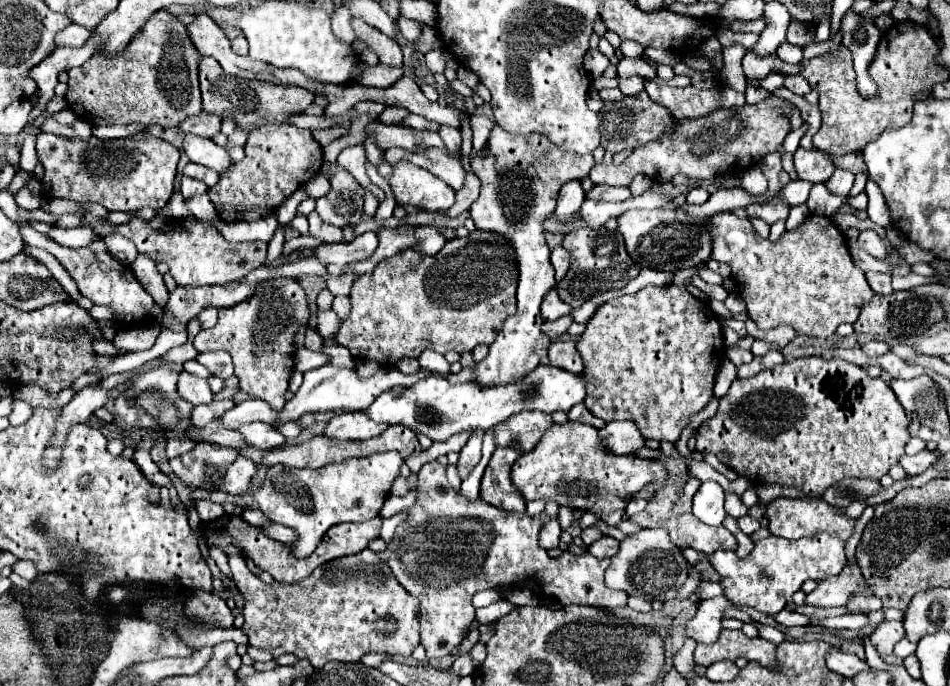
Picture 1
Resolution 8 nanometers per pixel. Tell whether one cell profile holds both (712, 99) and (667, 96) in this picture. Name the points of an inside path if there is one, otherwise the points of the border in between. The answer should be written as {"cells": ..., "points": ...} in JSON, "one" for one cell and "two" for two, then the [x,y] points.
{"cells":"one","points":[[708,105],[698,110]]}

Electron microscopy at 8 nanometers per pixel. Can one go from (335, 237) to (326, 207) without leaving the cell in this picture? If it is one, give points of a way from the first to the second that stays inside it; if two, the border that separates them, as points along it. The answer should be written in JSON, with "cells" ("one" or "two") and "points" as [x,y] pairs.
{"cells":"two","points":[[315,211],[320,215],[320,218],[324,220],[324,222],[329,222],[334,226],[339,226],[340,228],[343,228]]}

